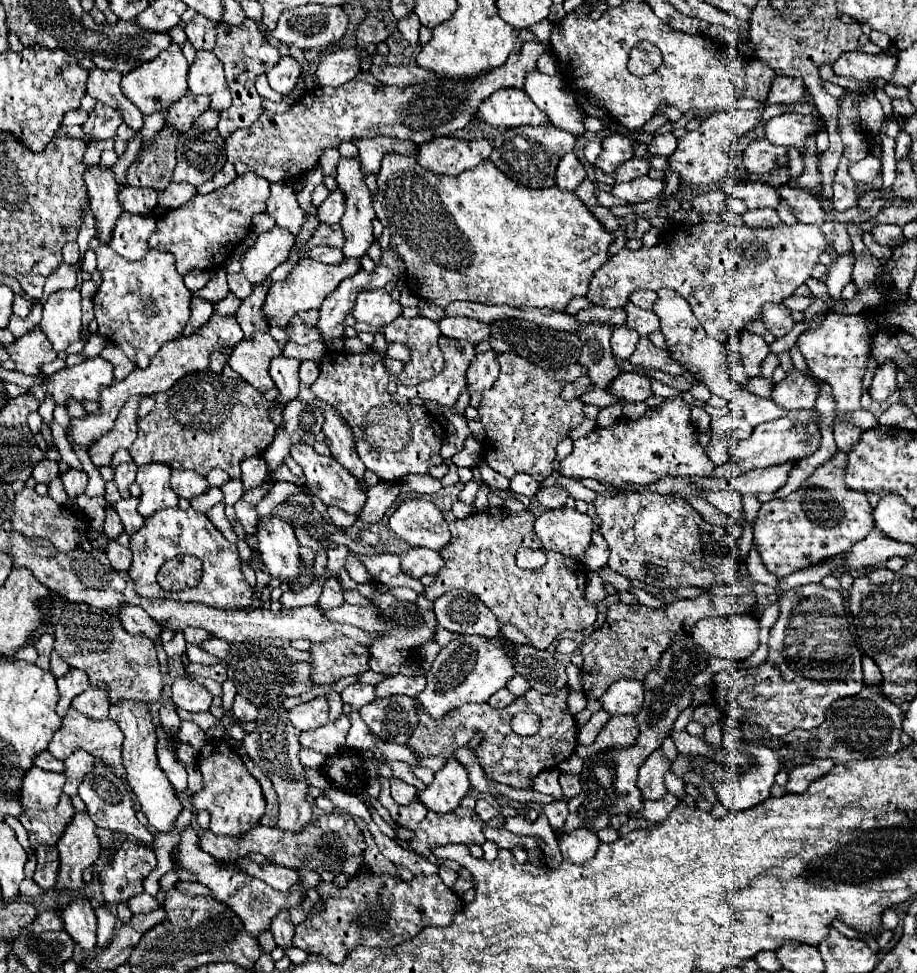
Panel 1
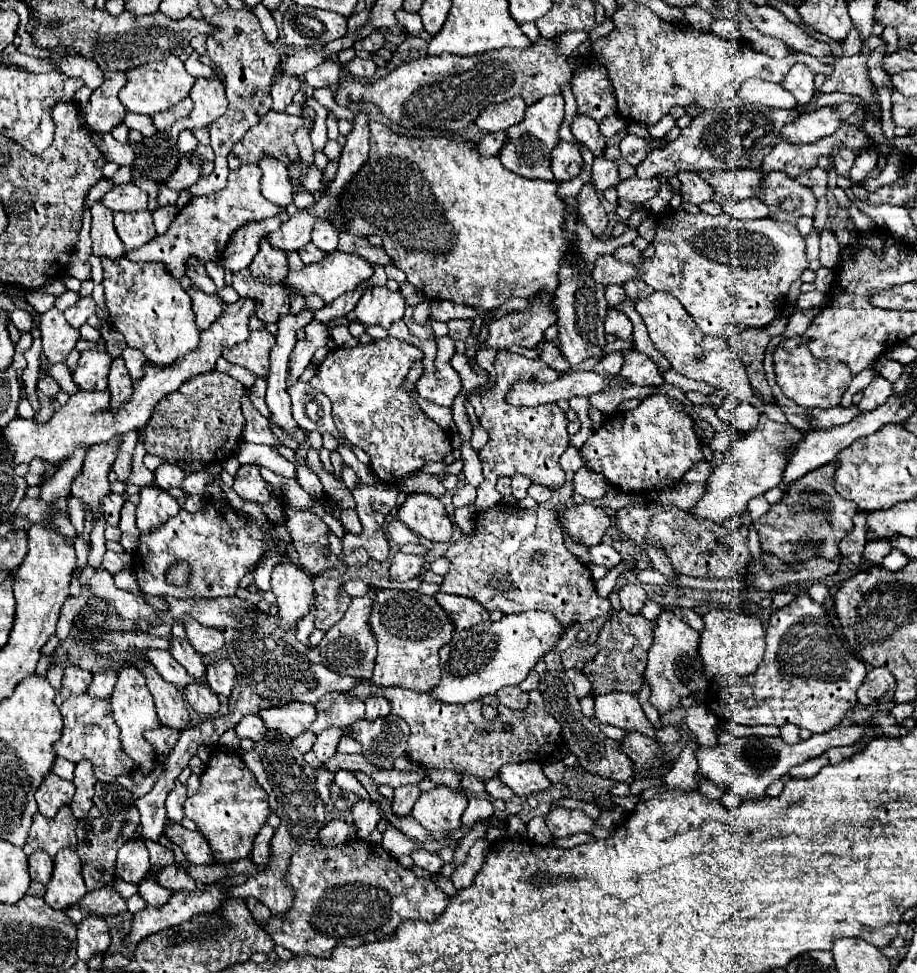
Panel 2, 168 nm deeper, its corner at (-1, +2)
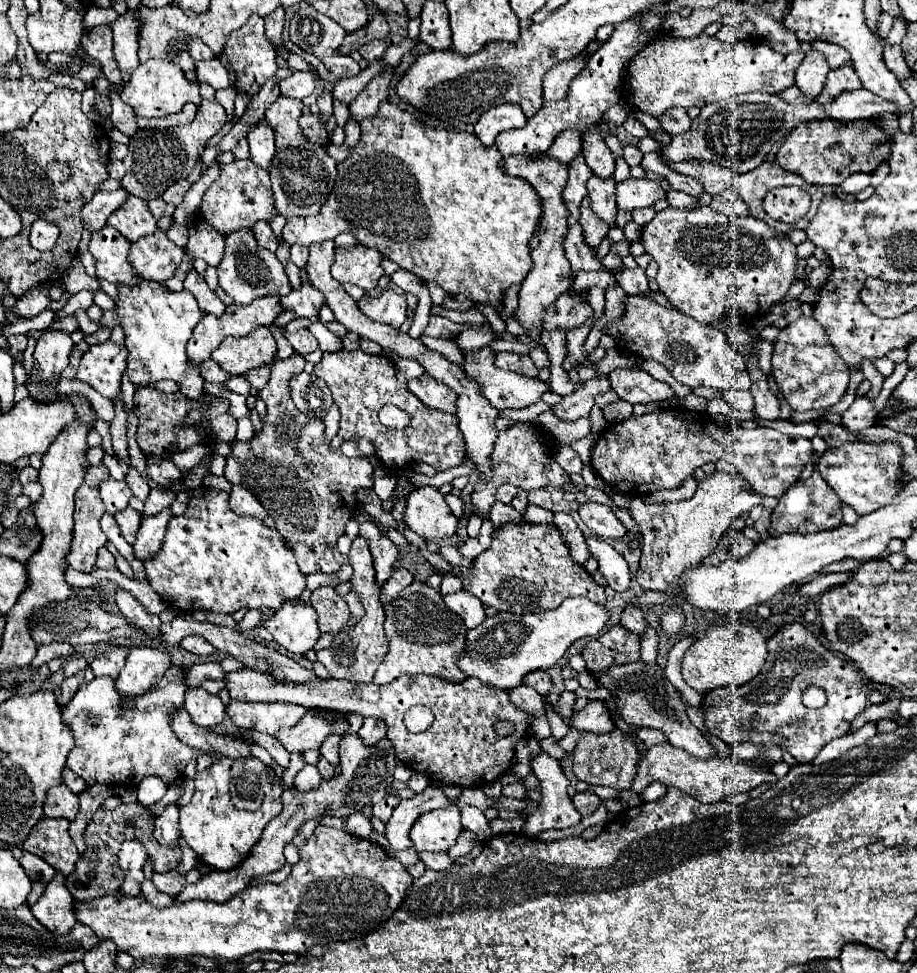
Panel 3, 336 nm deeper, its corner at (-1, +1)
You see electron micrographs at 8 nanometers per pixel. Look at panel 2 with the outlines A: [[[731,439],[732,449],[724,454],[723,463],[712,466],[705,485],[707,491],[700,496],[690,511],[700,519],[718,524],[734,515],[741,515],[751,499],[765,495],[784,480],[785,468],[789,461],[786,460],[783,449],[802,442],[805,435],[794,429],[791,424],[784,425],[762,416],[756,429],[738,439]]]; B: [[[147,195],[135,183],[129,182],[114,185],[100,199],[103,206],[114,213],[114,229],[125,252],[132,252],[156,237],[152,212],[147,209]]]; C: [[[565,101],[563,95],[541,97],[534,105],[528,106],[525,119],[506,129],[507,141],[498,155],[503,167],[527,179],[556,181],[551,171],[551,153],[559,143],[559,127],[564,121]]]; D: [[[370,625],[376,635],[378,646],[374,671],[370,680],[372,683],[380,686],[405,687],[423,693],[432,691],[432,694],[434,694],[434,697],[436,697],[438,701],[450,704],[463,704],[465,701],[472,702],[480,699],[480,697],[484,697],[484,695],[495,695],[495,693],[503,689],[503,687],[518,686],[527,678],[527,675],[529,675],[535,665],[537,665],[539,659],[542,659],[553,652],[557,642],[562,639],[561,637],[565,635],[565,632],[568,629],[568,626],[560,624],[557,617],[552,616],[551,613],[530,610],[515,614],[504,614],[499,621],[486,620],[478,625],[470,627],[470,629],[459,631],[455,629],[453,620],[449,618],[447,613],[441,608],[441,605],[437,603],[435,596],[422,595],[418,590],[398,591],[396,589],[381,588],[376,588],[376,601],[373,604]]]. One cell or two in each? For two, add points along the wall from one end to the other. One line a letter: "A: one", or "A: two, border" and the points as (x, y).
A: one
B: two, border (146, 209), (117, 211), (114, 213)
C: one
D: two, border (455, 629), (449, 642), (438, 653), (441, 674), (440, 679), (432, 690)

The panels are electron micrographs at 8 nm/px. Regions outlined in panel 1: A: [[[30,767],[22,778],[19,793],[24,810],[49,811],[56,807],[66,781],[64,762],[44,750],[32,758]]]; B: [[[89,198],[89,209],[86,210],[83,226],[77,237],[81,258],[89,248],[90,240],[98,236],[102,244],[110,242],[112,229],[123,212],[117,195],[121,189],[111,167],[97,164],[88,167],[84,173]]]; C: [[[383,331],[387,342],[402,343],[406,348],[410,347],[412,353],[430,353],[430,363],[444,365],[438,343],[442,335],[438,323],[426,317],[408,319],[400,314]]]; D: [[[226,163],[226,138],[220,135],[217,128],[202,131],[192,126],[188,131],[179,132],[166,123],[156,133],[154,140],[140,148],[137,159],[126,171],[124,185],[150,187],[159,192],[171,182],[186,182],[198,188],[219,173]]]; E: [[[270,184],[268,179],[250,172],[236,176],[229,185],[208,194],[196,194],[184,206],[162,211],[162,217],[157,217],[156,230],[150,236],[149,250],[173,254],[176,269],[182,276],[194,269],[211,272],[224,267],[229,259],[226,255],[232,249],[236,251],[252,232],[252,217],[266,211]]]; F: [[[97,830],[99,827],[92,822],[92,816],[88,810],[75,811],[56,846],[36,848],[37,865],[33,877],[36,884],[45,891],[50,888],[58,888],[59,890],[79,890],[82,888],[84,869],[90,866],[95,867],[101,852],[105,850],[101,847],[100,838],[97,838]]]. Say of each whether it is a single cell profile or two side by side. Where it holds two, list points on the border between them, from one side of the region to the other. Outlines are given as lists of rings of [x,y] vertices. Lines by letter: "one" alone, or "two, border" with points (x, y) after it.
A: two, border (33, 766), (39, 766), (50, 771), (63, 772)
B: two, border (89, 208), (90, 213), (94, 217), (94, 227), (97, 234)
C: one
D: two, border (181, 132), (175, 148), (176, 161), (171, 174), (172, 181)
E: one
F: two, border (56, 846), (60, 864), (55, 887)

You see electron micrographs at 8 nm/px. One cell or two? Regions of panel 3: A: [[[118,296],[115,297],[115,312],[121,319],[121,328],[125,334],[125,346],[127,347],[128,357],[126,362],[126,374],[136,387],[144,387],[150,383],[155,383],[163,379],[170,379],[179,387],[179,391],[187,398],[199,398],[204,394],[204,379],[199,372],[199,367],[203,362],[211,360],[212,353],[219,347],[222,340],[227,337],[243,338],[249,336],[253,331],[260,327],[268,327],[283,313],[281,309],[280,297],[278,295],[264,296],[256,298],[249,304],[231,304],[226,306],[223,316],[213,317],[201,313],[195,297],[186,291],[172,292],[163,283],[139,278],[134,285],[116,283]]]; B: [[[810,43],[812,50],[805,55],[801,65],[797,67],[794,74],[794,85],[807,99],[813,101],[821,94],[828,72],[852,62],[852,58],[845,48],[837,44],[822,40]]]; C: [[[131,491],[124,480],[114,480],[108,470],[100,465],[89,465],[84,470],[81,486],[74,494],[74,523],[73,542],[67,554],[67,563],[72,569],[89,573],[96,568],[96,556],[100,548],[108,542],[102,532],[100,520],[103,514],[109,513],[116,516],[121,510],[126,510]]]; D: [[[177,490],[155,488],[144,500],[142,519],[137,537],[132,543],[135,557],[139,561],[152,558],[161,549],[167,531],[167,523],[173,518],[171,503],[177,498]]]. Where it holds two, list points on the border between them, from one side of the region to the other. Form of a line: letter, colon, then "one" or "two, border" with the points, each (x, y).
A: two, border (203, 314), (194, 326), (185, 347), (186, 358), (192, 365), (198, 367)
B: two, border (812, 50), (818, 50), (824, 56), (831, 69)
C: two, border (110, 477), (99, 487), (99, 496), (106, 512)
D: two, border (170, 507), (167, 506), (156, 513), (142, 515)

